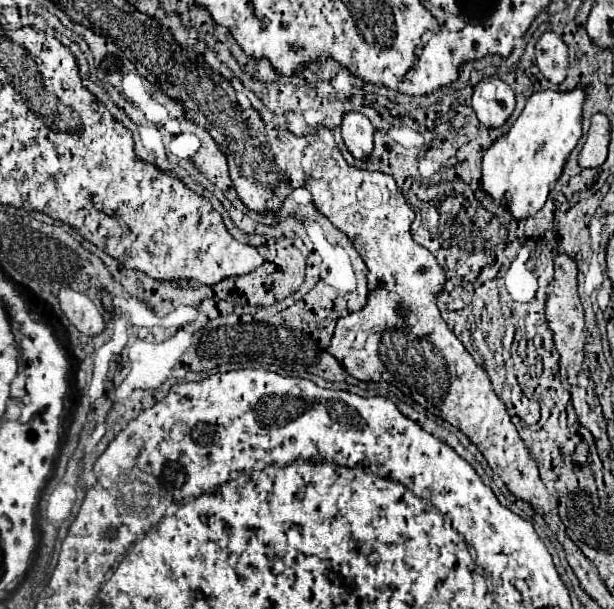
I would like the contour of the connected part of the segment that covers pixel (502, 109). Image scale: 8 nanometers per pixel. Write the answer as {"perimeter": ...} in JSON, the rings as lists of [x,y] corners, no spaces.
{"perimeter":[[[496,77],[480,81],[472,97],[472,109],[478,121],[488,129],[502,127],[512,115],[514,105],[514,91]]]}

